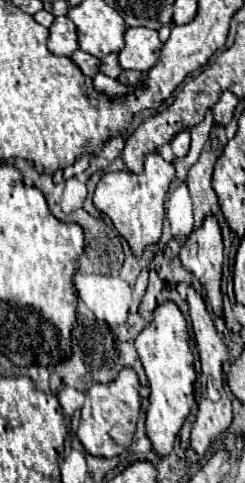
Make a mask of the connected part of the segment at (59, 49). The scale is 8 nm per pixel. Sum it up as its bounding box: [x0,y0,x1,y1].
[47,17,79,57]

